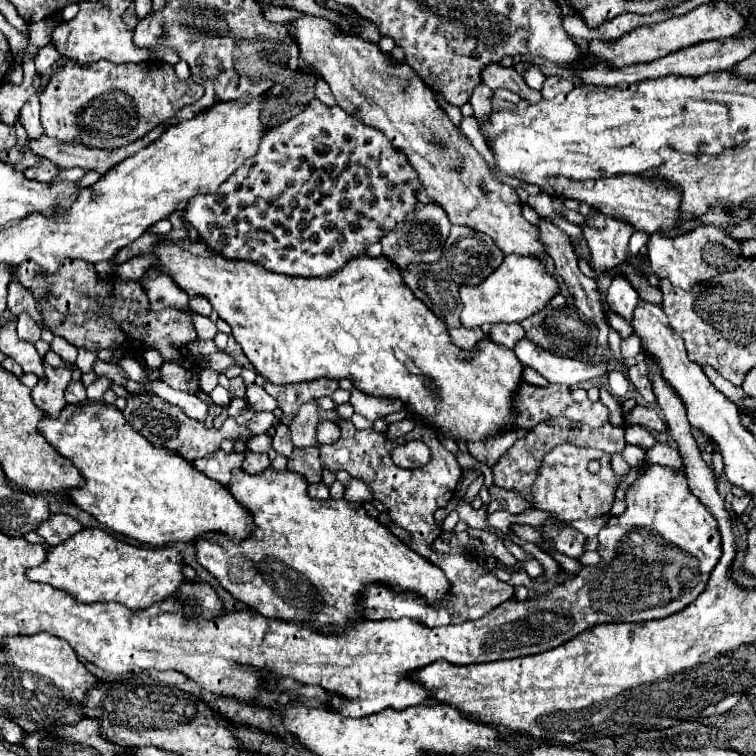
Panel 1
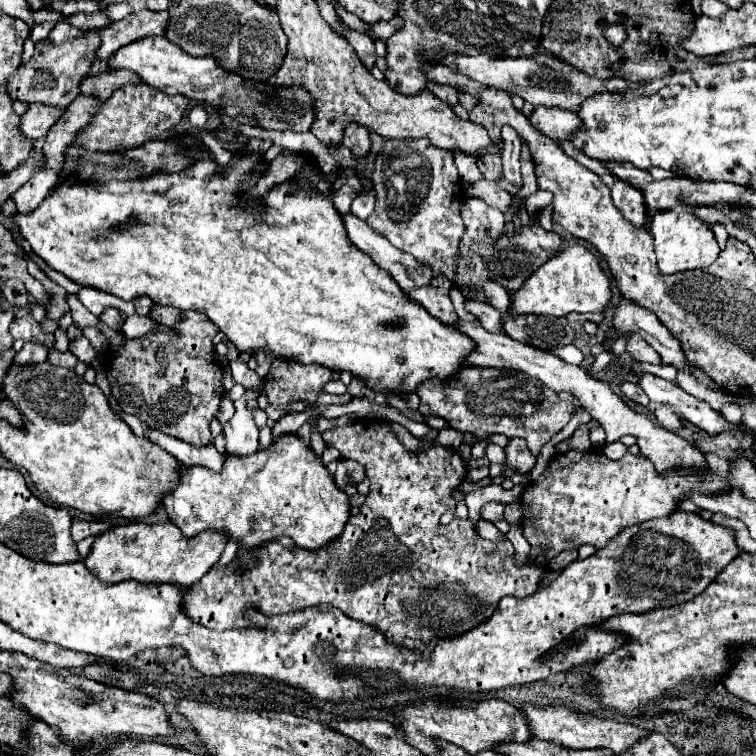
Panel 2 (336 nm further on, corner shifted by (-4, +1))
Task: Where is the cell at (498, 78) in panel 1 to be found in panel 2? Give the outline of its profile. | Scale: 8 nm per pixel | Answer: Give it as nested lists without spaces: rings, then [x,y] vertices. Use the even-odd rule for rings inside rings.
[[[536,106],[530,114],[530,124],[552,140],[568,140],[570,134],[582,126],[576,114],[570,110],[556,110],[556,106]]]

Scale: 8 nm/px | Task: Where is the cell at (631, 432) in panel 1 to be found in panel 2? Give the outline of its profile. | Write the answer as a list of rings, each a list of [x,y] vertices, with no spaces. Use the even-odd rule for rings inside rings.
[[[612,442],[612,444],[606,444],[602,450],[604,450],[604,454],[608,454],[608,458],[616,460],[628,452],[628,446],[624,446],[622,442]]]

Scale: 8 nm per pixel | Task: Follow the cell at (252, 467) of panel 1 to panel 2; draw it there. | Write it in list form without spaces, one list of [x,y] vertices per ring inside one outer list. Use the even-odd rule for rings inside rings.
[[[246,390],[242,398],[234,402],[235,413],[232,420],[224,426],[226,436],[226,452],[234,456],[248,456],[258,450],[258,426],[252,420],[246,402],[257,399],[262,390]]]

